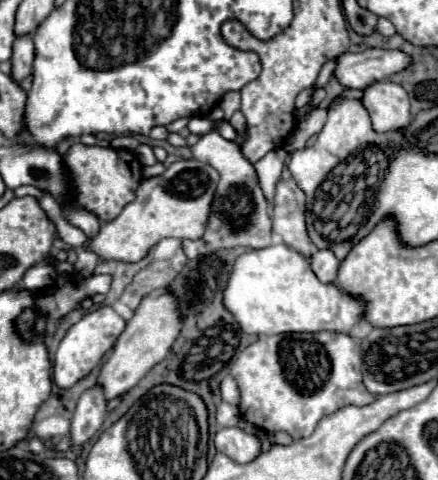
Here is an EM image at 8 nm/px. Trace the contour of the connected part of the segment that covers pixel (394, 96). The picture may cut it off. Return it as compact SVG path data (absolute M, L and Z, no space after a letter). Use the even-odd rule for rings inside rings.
M395 82L369 84L367 88L363 88L361 102L371 116L375 132L397 130L407 126L407 122L411 122L409 96Z

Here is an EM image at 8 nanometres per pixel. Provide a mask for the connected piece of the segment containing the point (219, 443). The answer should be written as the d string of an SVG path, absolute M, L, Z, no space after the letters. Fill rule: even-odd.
M221 428L215 436L215 446L237 464L247 464L261 452L259 438L243 432L241 428Z

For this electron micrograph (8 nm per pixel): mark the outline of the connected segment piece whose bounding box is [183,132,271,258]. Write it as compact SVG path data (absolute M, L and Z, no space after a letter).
M211 132L203 136L195 146L191 146L195 160L201 160L213 166L219 172L217 192L211 202L211 214L207 230L197 240L183 240L183 250L187 258L199 258L213 254L217 250L231 250L237 246L245 248L265 248L271 244L271 214L269 202L263 196L263 190L257 180L257 172L251 162L247 162L235 140L225 140L221 134Z

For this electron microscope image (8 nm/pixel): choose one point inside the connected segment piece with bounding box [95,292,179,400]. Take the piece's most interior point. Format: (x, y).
(148, 336)

